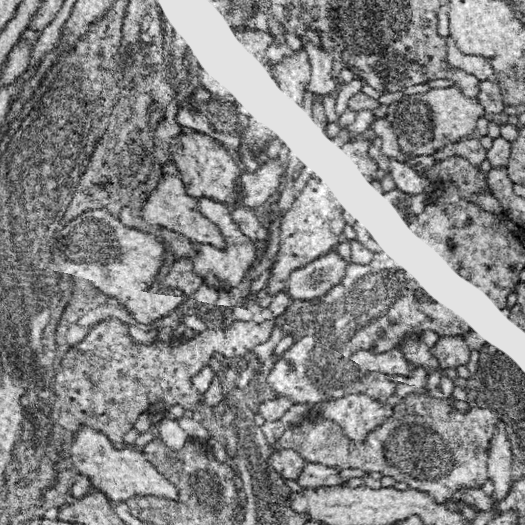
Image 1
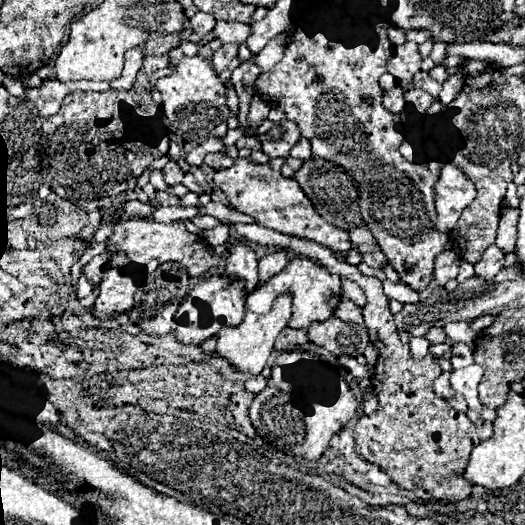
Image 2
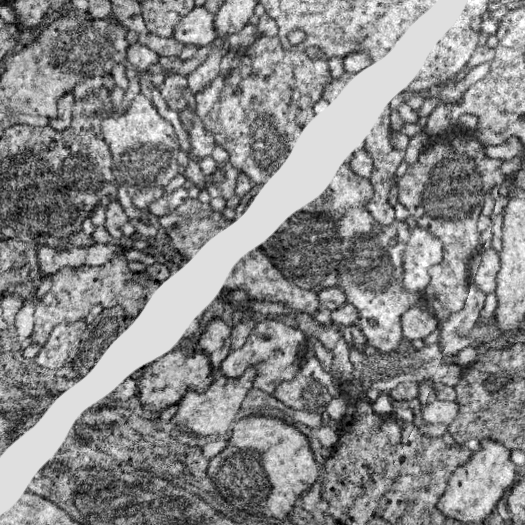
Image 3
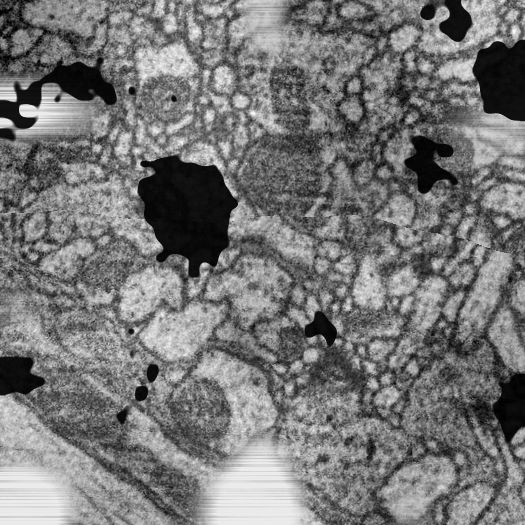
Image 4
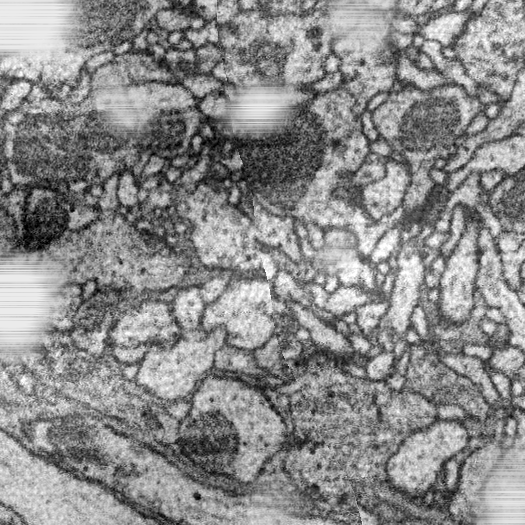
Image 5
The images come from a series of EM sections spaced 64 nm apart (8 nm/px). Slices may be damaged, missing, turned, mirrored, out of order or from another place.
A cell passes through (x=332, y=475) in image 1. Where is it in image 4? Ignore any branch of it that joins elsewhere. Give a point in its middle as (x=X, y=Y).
(x=464, y=274)

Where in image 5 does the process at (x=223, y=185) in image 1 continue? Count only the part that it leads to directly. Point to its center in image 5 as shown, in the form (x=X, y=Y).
(x=140, y=327)

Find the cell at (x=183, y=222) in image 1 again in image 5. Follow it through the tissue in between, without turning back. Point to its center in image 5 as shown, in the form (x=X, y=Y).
(x=174, y=373)

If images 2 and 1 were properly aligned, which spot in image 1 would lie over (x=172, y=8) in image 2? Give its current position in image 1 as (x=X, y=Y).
(x=521, y=100)

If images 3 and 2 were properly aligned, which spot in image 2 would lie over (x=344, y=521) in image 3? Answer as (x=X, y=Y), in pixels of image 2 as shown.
(x=375, y=468)

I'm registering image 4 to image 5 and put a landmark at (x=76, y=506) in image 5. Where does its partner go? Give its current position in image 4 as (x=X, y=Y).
(x=54, y=463)

